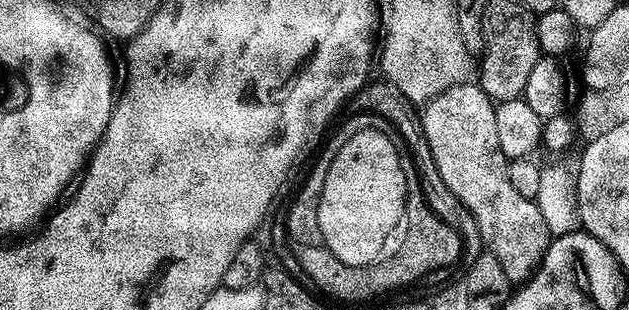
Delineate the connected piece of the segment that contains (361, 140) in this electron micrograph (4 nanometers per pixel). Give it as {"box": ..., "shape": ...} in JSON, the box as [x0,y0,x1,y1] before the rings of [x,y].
{"box":[318,130,407,266],"shape":[[[377,130],[359,132],[339,149],[326,172],[326,184],[322,184],[322,196],[318,204],[318,228],[322,228],[322,240],[330,253],[338,256],[342,264],[371,266],[379,262],[385,253],[384,245],[392,233],[397,233],[404,217],[404,201],[407,196],[405,173],[401,171],[401,159],[396,146]]]}

